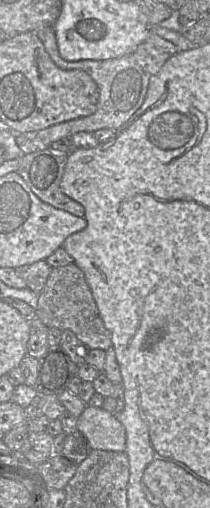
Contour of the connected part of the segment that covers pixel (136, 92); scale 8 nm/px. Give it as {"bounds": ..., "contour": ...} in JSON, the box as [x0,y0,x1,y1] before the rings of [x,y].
{"bounds":[16,26,178,154],"contour":[[[47,26],[35,31],[51,60],[61,69],[78,69],[86,72],[95,81],[99,89],[97,110],[89,116],[58,123],[38,131],[16,133],[16,143],[24,154],[48,149],[61,138],[70,138],[75,133],[95,132],[99,129],[116,130],[125,124],[142,105],[148,89],[150,78],[156,75],[165,62],[178,52],[170,41],[155,34],[150,27],[146,40],[132,52],[108,60],[66,61],[59,55],[54,26]]]}

